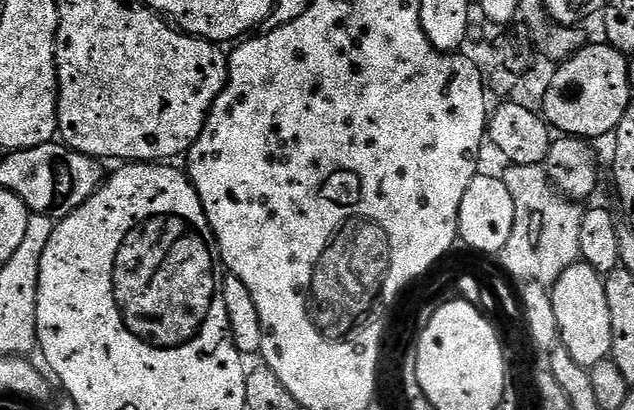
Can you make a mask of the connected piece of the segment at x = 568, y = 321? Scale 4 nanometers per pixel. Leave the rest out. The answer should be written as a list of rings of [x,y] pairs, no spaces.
[[[581,262],[568,266],[564,274],[552,286],[550,292],[552,306],[556,310],[556,322],[560,329],[560,344],[580,362],[580,366],[590,369],[596,362],[607,359],[610,354],[610,327],[612,314],[608,314],[608,294],[606,281],[592,266]]]

